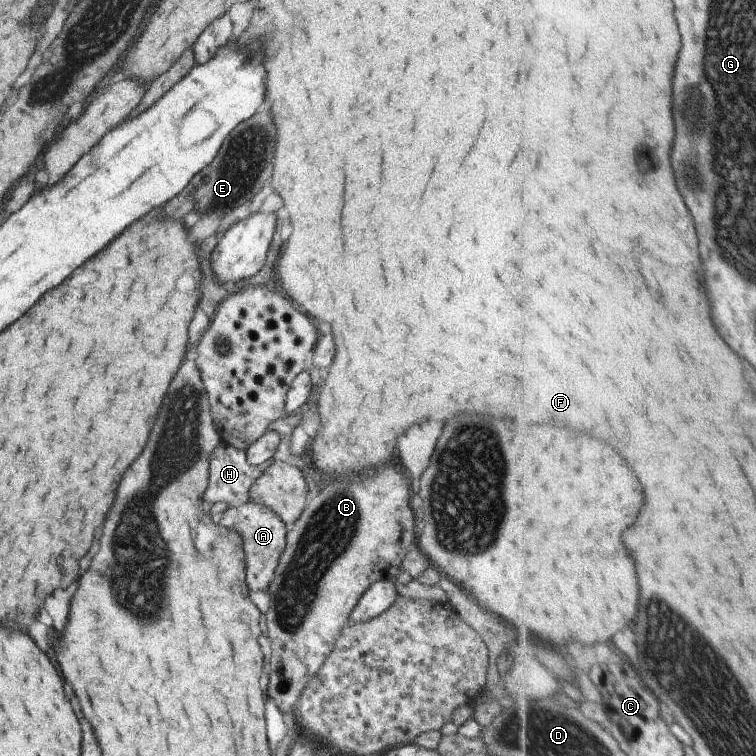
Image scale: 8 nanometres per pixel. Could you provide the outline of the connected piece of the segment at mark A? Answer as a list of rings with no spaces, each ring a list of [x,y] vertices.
[[[248,499],[243,504],[227,507],[218,524],[221,528],[235,531],[242,538],[244,552],[245,584],[249,591],[265,590],[286,543],[284,522],[269,508]]]

